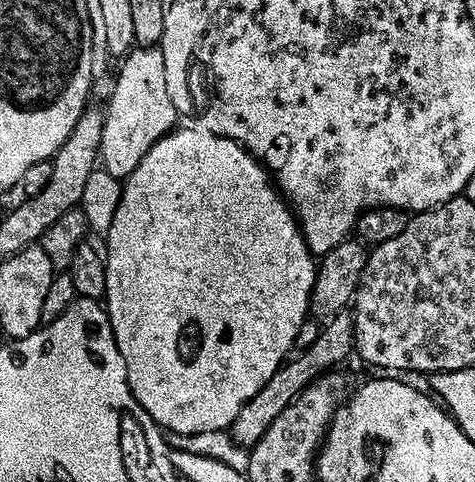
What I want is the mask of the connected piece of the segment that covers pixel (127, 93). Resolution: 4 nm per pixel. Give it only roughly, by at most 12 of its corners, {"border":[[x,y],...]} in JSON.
{"border":[[135,49],[106,110],[100,166],[125,180],[179,125],[161,49]]}

